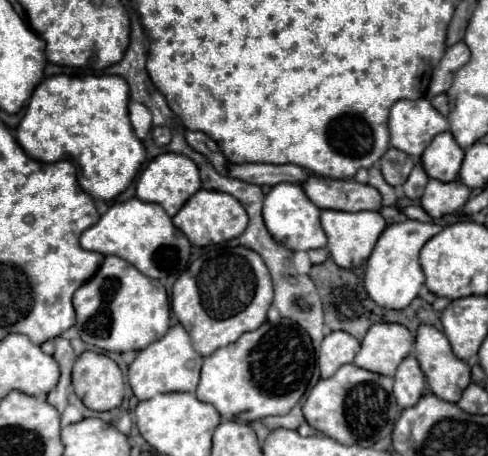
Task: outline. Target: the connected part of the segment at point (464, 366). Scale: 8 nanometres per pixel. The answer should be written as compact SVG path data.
M422 325L416 333L416 357L428 379L428 385L436 397L448 403L458 403L462 391L470 385L470 365L452 353L452 347L442 331L430 325Z

